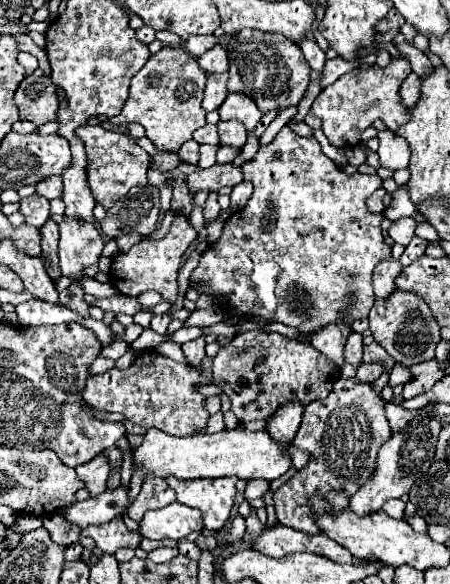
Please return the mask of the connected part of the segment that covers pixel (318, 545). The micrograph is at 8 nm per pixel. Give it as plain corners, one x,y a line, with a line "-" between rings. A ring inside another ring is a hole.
281,524
273,526
273,528
265,528
253,540
253,548
261,550
263,554
273,556
273,558
283,558
285,554
293,554
293,552
315,552
337,564
365,564
365,560
355,560
355,556
351,552
347,552
343,546
335,544
325,534
309,536
309,534
297,532
297,530
281,526

